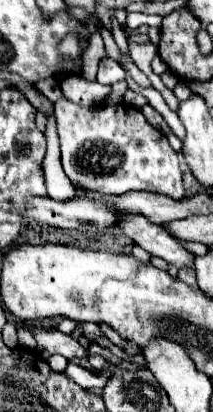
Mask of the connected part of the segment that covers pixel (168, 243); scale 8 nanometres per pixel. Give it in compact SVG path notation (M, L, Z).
M130 215L120 221L120 231L130 237L136 245L146 249L150 255L164 259L168 265L178 269L194 269L194 255L176 243L160 225L152 225L142 215Z

